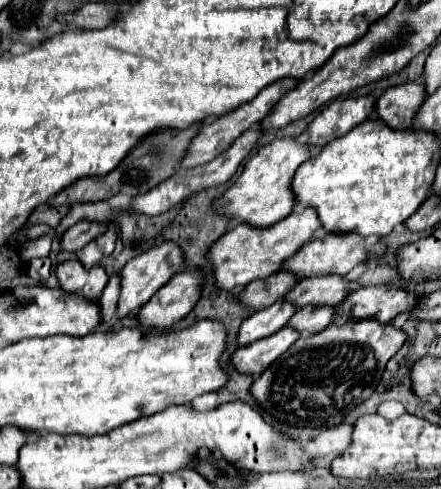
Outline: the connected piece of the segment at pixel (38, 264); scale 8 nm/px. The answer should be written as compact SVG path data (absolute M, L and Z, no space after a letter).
M49 257L35 258L26 264L26 274L28 268L28 275L35 281L45 281L49 277L49 271L51 271L51 260Z

